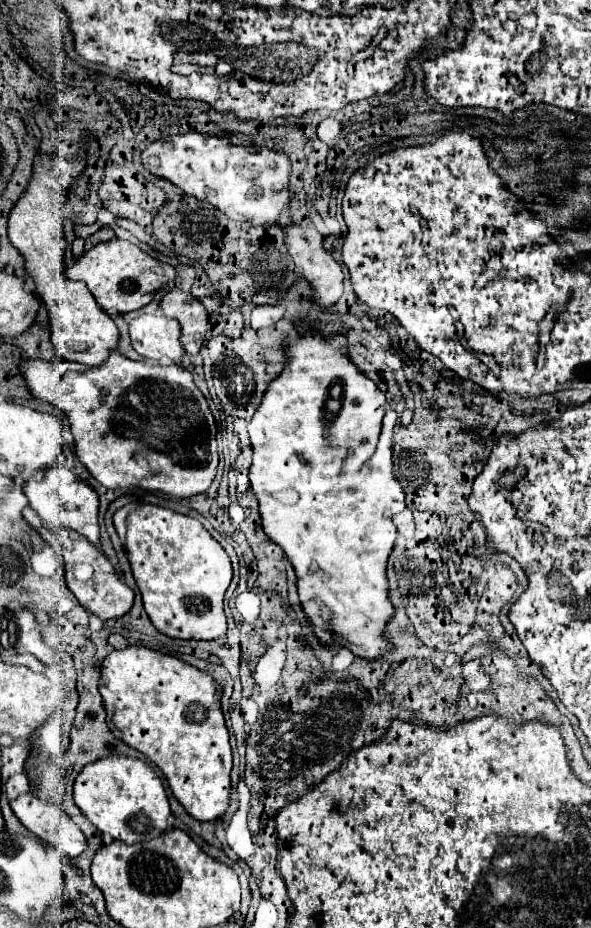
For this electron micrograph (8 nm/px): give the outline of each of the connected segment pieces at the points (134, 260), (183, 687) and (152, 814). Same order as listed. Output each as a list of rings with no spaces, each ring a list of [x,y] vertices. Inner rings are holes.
[[[112,239],[106,243],[94,245],[90,251],[86,251],[82,257],[74,261],[66,269],[66,277],[72,281],[84,281],[90,293],[94,295],[96,303],[102,309],[114,309],[118,313],[130,313],[136,309],[142,309],[152,301],[152,297],[170,285],[174,281],[174,267],[168,263],[162,263],[154,257],[150,257],[146,251],[142,251],[138,245]]]
[[[128,647],[124,651],[112,651],[104,663],[102,663],[102,679],[100,679],[100,695],[104,699],[104,709],[108,713],[108,725],[112,729],[112,733],[116,737],[120,737],[126,745],[142,751],[152,763],[156,763],[160,767],[160,771],[164,773],[164,777],[168,779],[168,785],[174,793],[174,797],[182,803],[182,807],[198,821],[216,821],[220,819],[230,803],[230,771],[232,771],[232,749],[230,749],[230,741],[228,741],[228,731],[224,725],[224,715],[220,709],[220,689],[214,691],[214,679],[206,673],[202,673],[200,669],[176,659],[176,657],[164,657],[162,653],[148,653],[146,647]]]
[[[112,755],[88,763],[74,781],[74,801],[94,827],[112,839],[148,843],[168,829],[170,805],[160,777],[140,759]]]

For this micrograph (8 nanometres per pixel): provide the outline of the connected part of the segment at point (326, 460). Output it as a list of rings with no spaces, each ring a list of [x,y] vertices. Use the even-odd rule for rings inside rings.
[[[322,323],[316,325],[320,329],[320,333],[314,335],[304,335],[298,341],[288,339],[288,355],[290,361],[286,363],[284,371],[280,373],[278,379],[274,379],[258,407],[258,411],[254,413],[252,421],[248,423],[248,433],[250,433],[250,441],[252,441],[252,449],[254,449],[254,459],[252,459],[252,467],[250,467],[250,483],[252,483],[252,491],[260,503],[260,515],[262,515],[262,527],[264,533],[284,549],[288,561],[294,565],[296,577],[298,577],[298,595],[300,595],[300,603],[304,605],[306,601],[320,601],[324,603],[324,613],[320,615],[320,619],[324,619],[326,631],[330,637],[318,637],[322,645],[332,645],[334,639],[344,641],[344,645],[362,659],[368,661],[376,661],[382,655],[390,653],[394,649],[394,645],[384,637],[386,633],[386,625],[394,615],[394,605],[388,597],[388,579],[386,579],[386,565],[388,565],[388,557],[392,553],[394,541],[396,541],[396,527],[392,523],[392,515],[404,511],[406,503],[404,503],[404,491],[400,487],[400,483],[396,481],[394,473],[392,473],[392,461],[384,459],[384,461],[372,461],[378,449],[378,441],[380,441],[380,431],[382,431],[382,419],[386,413],[386,397],[384,393],[376,387],[376,383],[372,379],[368,379],[344,353],[346,349],[346,337],[342,335],[342,327],[340,323]],[[282,491],[296,491],[298,493],[298,501],[294,505],[286,505],[280,501],[280,497],[276,497]]]

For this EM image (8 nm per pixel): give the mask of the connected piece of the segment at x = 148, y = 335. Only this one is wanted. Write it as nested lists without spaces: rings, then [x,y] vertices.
[[[140,315],[140,317],[132,319],[130,321],[130,339],[132,339],[132,347],[146,359],[172,363],[184,355],[184,349],[178,341],[180,339],[180,323],[172,321],[170,317],[164,317],[164,315]]]

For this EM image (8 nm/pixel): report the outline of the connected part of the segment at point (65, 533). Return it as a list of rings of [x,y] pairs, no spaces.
[[[24,507],[22,515],[40,533],[40,537],[44,541],[48,541],[54,547],[54,551],[62,557],[64,571],[66,571],[66,581],[68,581],[68,589],[74,593],[74,597],[80,601],[80,605],[84,609],[88,609],[90,613],[94,613],[102,621],[106,621],[106,619],[118,619],[118,617],[126,615],[132,609],[134,591],[118,579],[118,575],[114,573],[110,561],[104,557],[104,553],[100,549],[96,551],[96,547],[92,543],[88,543],[84,537],[80,537],[74,531],[44,527],[44,523],[40,521],[40,517],[36,517],[36,511],[32,511],[30,507]]]

